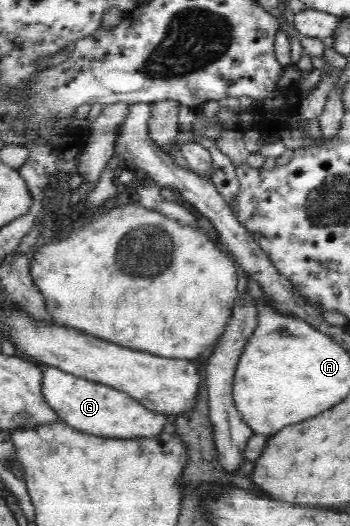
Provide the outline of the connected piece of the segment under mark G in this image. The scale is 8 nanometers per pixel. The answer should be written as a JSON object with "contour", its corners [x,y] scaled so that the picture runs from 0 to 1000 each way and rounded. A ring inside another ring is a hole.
{"contour":[[[126,696],[117,745],[177,802],[214,817],[294,833],[431,833],[483,814],[463,787],[420,779],[391,759],[320,734],[226,719],[151,696]]]}

